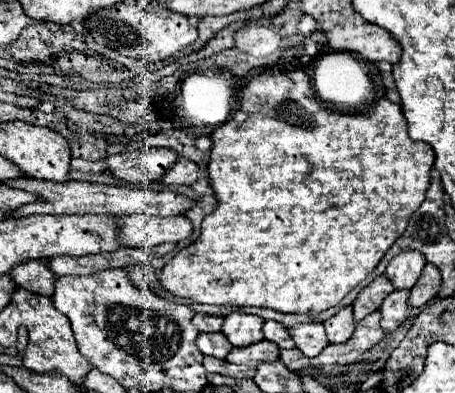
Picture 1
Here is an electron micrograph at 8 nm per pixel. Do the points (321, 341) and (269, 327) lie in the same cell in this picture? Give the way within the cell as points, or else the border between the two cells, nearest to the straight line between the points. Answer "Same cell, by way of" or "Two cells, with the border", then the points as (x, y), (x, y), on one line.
Two cells, with the border (288, 329), (291, 338), (295, 341), (295, 347)

